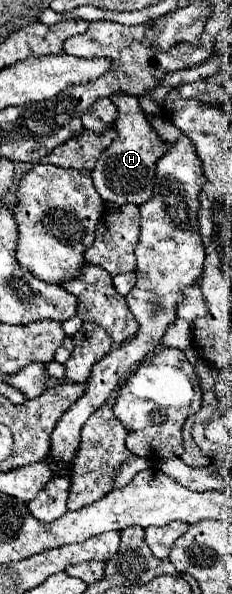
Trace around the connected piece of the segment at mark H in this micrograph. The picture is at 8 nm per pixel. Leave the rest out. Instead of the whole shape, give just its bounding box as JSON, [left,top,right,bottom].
[92,95,168,205]

